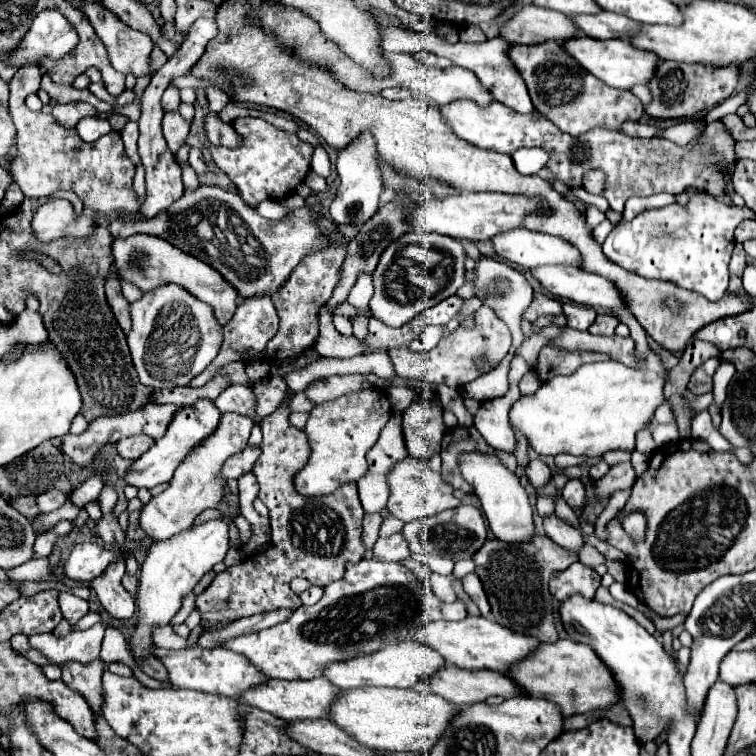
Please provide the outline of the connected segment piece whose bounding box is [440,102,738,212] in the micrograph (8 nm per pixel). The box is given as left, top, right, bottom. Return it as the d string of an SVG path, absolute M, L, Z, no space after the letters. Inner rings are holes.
M454 102L446 104L440 108L448 124L454 128L454 132L480 146L480 148L490 148L498 150L504 154L512 154L522 146L536 146L548 152L548 170L564 182L570 188L582 188L582 180L586 170L602 170L606 174L606 188L602 196L608 200L610 208L614 212L624 210L624 202L630 196L650 196L658 192L668 192L668 194L680 194L688 188L696 192L708 192L714 198L724 198L730 186L728 174L738 162L738 156L734 154L734 144L736 140L730 136L730 132L724 128L720 120L712 122L706 128L706 144L714 148L718 154L720 162L718 164L708 164L702 154L698 154L698 148L688 144L688 146L678 146L670 140L664 138L632 138L624 132L610 132L606 128L594 128L590 132L580 134L578 138L564 134L558 130L550 120L546 120L540 112L530 112L530 114L520 114L510 108L506 108L500 102L490 104L490 108L478 108L478 104L470 102Z

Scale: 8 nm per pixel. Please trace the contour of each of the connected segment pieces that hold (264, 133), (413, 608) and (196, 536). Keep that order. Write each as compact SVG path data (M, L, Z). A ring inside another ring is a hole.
M236 118L232 128L242 136L242 146L210 146L210 154L216 166L234 182L246 204L256 208L264 200L282 200L304 184L314 152L310 144L302 142L296 134L278 130L262 118Z
M364 558L364 560L356 562L356 564L348 564L346 574L344 574L340 580L336 580L336 582L332 582L332 584L326 586L326 592L324 592L324 596L322 596L322 600L320 600L318 604L314 604L314 606L300 606L288 620L284 620L284 622L280 622L280 624L276 624L276 626L272 626L272 628L268 628L268 630L234 638L234 640L230 640L230 642L226 644L226 648L230 648L230 650L234 650L234 652L238 652L238 654L244 654L246 658L250 658L250 662L252 662L254 666L258 666L268 678L280 678L280 680L310 680L310 678L322 676L322 674L324 674L324 668L326 668L328 664L332 664L332 662L344 662L344 660L350 660L350 658L358 658L358 656L362 656L362 654L372 654L372 652L382 650L386 644L408 642L403 641L402 632L404 632L404 630L406 630L406 632L418 630L418 628L422 628L424 624L428 624L428 622L432 622L432 620L442 620L442 618L444 618L444 620L462 620L462 618L466 618L466 606L464 606L460 600L454 602L454 604L446 604L446 602L438 600L438 598L434 596L434 592L430 590L428 584L420 584L420 588L418 588L418 578L416 578L416 574L412 574L412 572L410 572L404 564L400 564L400 562L382 564L380 560Z
M212 520L204 522L200 526L192 526L186 532L180 532L178 536L172 536L170 540L156 542L148 550L148 556L140 568L140 588L138 588L138 618L134 624L134 630L130 634L130 652L134 660L144 660L148 656L154 656L154 640L152 630L156 626L168 626L170 620L176 616L176 612L182 606L182 598L194 590L194 586L200 582L200 578L212 570L216 562L222 562L228 552L228 522Z

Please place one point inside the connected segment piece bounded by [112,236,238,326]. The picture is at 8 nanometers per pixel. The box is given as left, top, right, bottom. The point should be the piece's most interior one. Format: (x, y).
(148, 262)

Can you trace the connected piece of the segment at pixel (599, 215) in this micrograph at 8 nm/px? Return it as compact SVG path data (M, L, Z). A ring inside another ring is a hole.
M587 205L586 214L589 214L589 221L586 221L587 224L593 228L595 228L598 224L606 219L604 213L602 213L597 207L594 205Z

